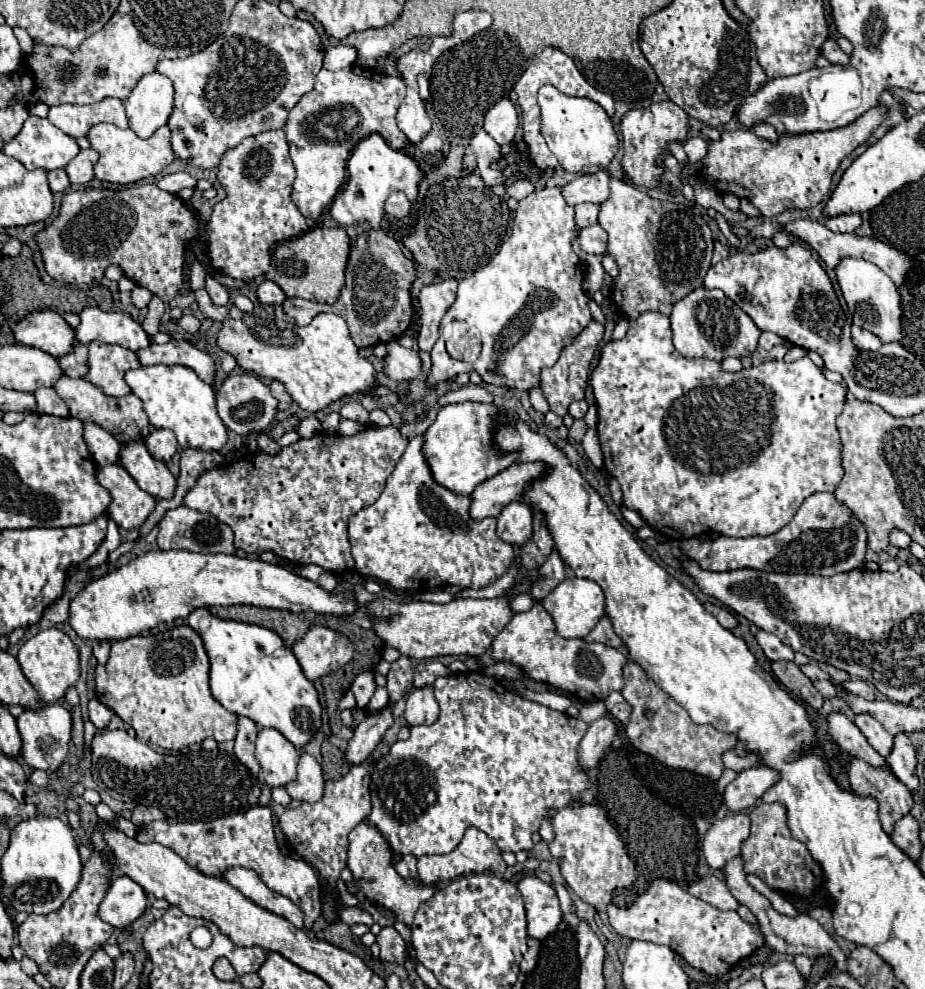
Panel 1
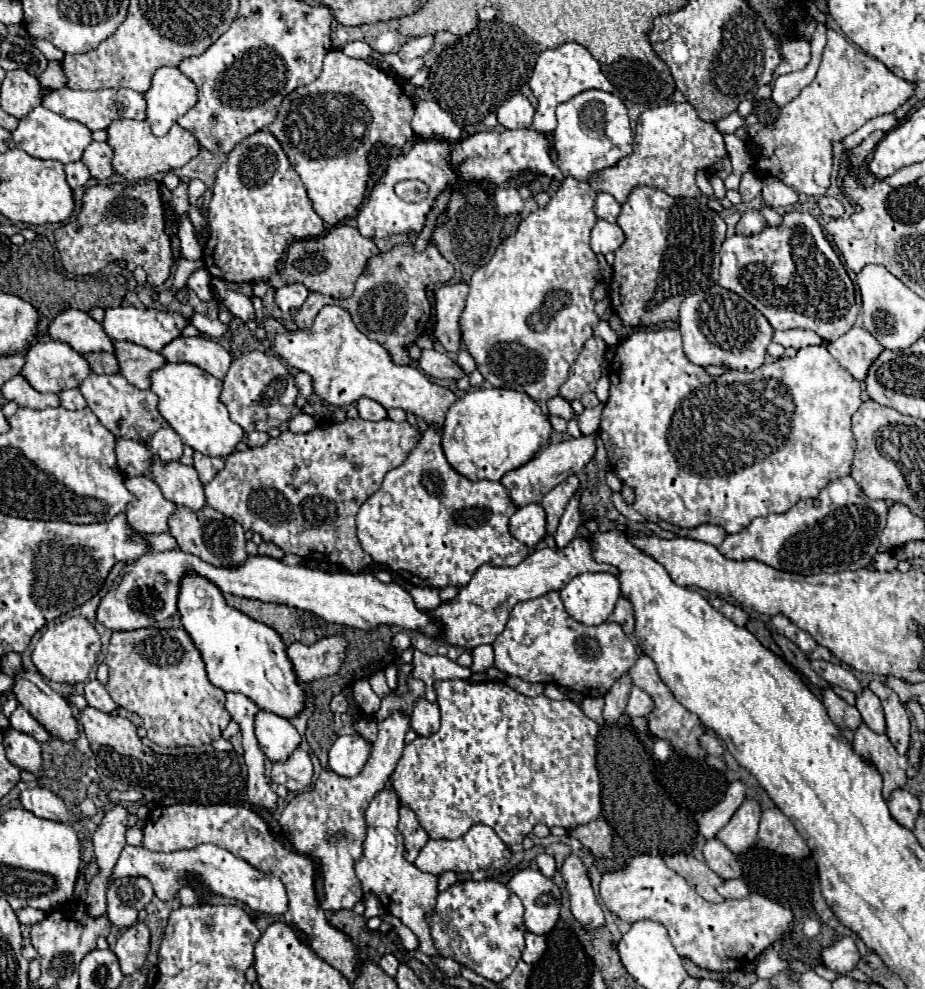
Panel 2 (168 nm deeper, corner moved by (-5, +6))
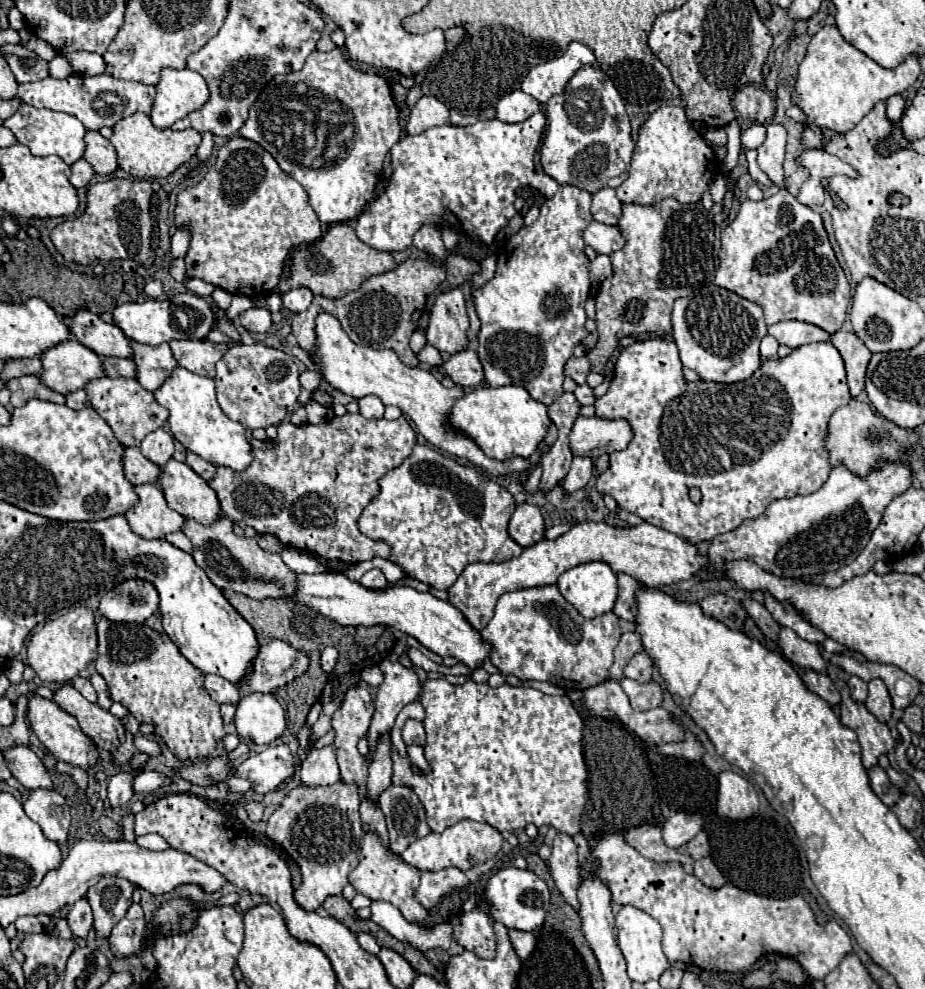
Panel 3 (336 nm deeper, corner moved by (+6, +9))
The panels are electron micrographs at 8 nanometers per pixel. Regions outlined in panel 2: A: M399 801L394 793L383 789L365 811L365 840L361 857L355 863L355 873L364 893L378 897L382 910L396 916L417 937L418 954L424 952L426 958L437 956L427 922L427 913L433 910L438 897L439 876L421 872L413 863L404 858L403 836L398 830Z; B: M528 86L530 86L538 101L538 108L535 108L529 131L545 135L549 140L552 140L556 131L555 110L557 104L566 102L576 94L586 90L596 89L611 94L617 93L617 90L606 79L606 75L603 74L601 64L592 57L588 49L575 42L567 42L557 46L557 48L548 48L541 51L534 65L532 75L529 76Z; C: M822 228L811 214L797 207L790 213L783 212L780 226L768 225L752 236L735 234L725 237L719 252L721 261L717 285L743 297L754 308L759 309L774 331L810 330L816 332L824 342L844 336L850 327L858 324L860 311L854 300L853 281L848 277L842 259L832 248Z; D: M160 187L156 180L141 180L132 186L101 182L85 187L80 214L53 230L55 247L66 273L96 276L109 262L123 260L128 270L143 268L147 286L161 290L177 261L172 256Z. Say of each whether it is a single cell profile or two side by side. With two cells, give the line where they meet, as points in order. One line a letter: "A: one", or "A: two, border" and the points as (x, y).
A: one
B: one
C: one
D: one

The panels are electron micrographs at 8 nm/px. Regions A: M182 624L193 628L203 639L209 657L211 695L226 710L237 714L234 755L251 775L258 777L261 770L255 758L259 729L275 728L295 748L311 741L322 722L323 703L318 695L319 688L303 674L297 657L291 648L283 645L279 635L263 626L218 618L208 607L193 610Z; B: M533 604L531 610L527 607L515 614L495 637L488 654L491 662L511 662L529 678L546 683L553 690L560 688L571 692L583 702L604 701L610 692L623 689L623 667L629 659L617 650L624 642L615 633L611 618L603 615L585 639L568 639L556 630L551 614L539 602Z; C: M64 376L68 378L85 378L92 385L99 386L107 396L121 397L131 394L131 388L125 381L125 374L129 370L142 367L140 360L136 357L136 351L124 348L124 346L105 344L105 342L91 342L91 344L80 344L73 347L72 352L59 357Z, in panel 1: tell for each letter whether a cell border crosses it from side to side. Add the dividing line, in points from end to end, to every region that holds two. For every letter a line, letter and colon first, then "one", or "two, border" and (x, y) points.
A: two, border (237, 716), (246, 715), (257, 725), (258, 729)
B: two, border (584, 640), (598, 641), (616, 649)
C: two, border (88, 345), (87, 370), (84, 376)

